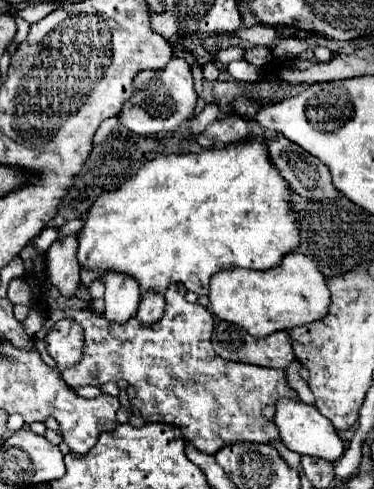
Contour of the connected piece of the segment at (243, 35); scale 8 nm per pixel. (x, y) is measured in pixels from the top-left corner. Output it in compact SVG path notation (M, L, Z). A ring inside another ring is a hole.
M257 24L251 28L239 28L235 34L227 34L227 36L237 36L249 44L257 44L257 46L271 46L273 40L277 38L277 32L271 26L265 24Z

